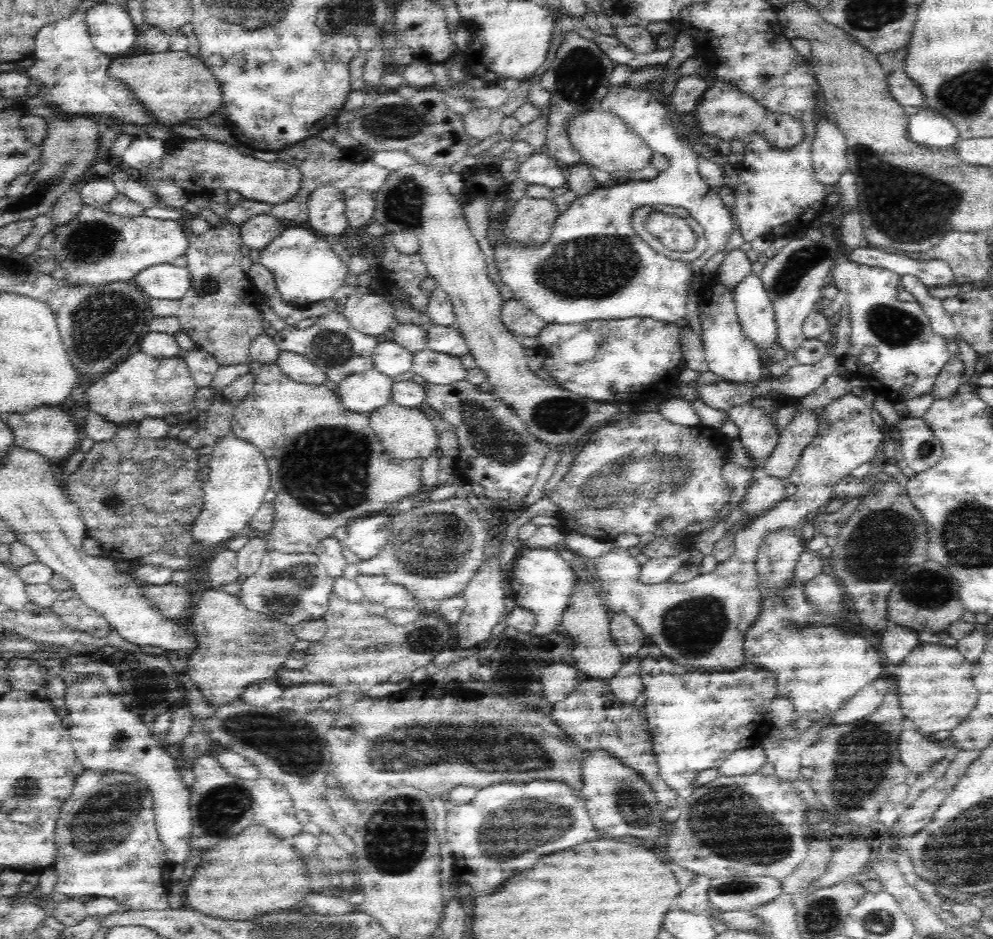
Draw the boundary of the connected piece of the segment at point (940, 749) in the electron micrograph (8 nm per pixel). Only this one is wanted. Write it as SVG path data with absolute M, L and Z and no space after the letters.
M906 730L898 742L898 752L901 761L911 774L919 776L930 770L938 760L954 756L954 752L939 742L928 738L919 732Z

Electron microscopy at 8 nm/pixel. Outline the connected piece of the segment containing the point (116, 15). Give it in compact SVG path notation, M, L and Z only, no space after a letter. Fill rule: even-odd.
M95 4L86 14L85 24L98 52L110 57L132 53L137 41L137 30L124 7Z

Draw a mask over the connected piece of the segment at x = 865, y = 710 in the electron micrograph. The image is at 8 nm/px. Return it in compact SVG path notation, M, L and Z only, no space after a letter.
M878 678L876 682L862 688L856 696L852 696L850 700L846 700L842 704L842 708L834 714L831 724L834 724L834 722L836 722L836 725L850 724L850 722L856 722L864 716L870 716L872 712L878 710L880 702L888 694L888 686L890 686L888 682Z

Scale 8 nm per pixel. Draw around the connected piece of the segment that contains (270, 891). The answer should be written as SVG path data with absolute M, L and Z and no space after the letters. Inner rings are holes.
M252 824L244 828L244 832L220 840L206 850L192 884L184 892L184 902L187 908L230 920L246 920L270 910L297 908L312 892L312 880L304 859L288 840L272 834L272 830L262 824ZM254 864L260 864L260 868L252 868Z

